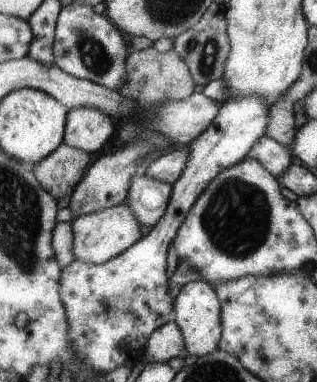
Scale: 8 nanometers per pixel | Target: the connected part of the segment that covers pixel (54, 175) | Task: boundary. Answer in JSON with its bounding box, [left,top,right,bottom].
[33,143,89,200]

